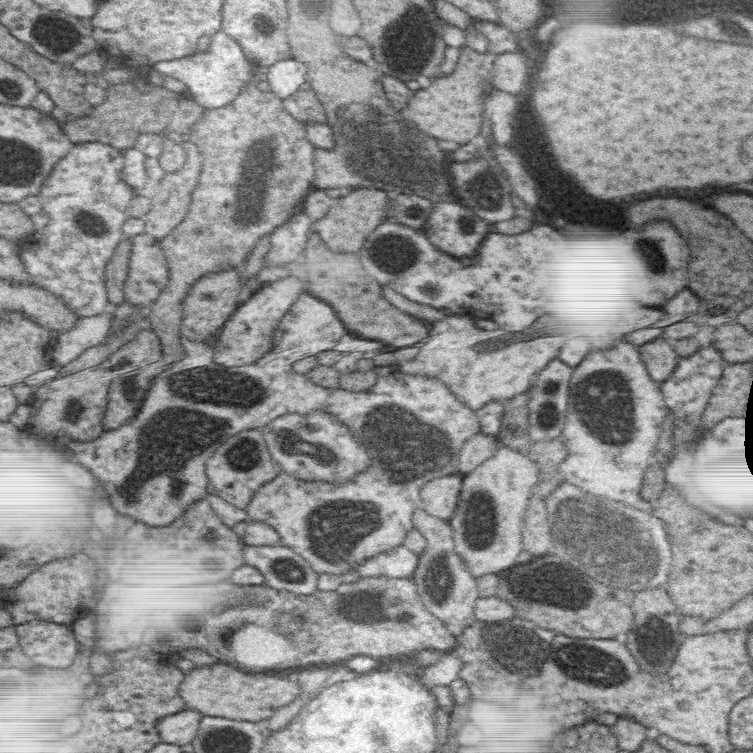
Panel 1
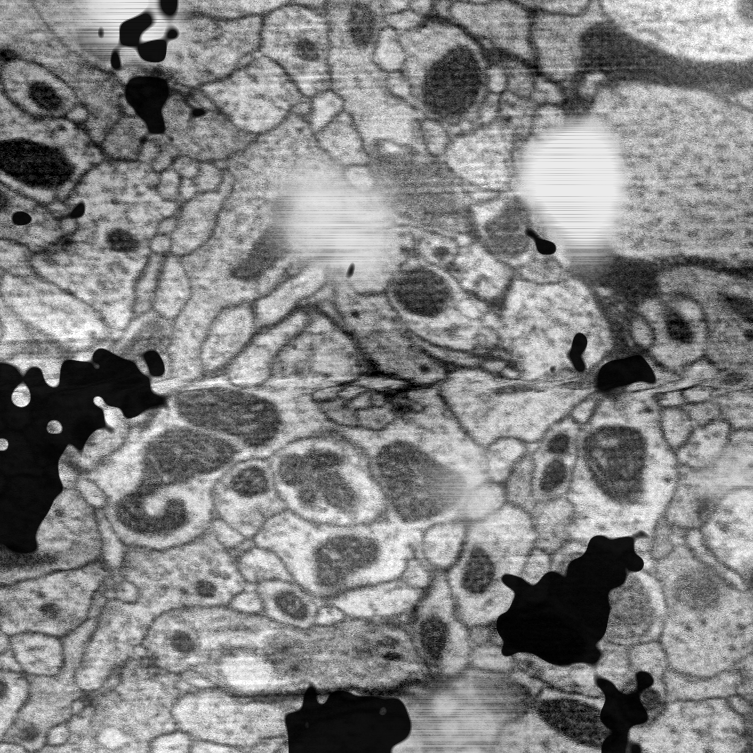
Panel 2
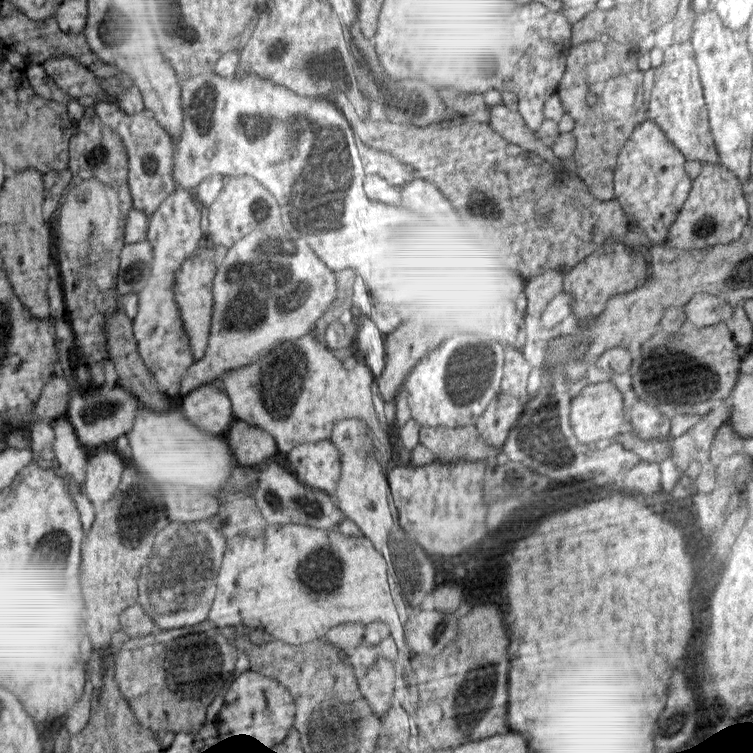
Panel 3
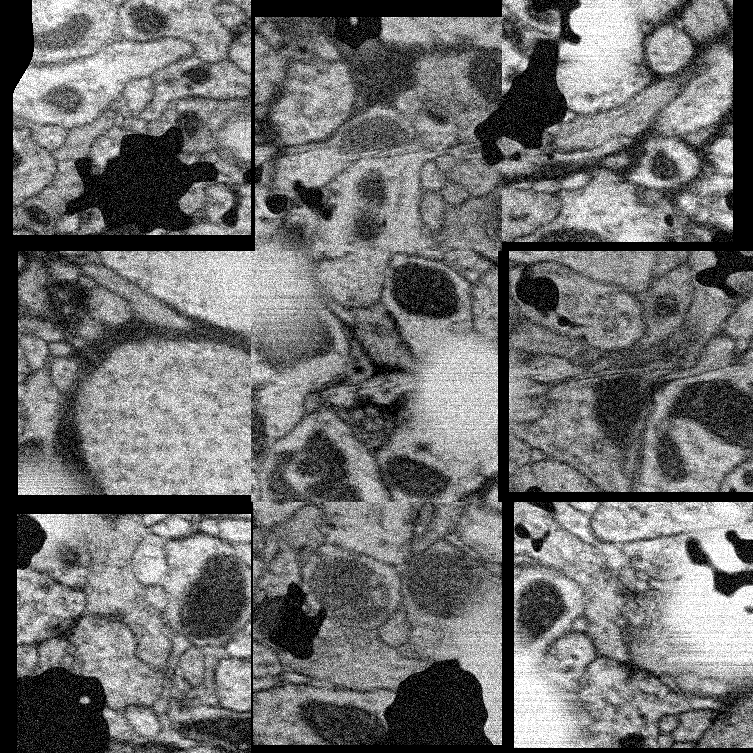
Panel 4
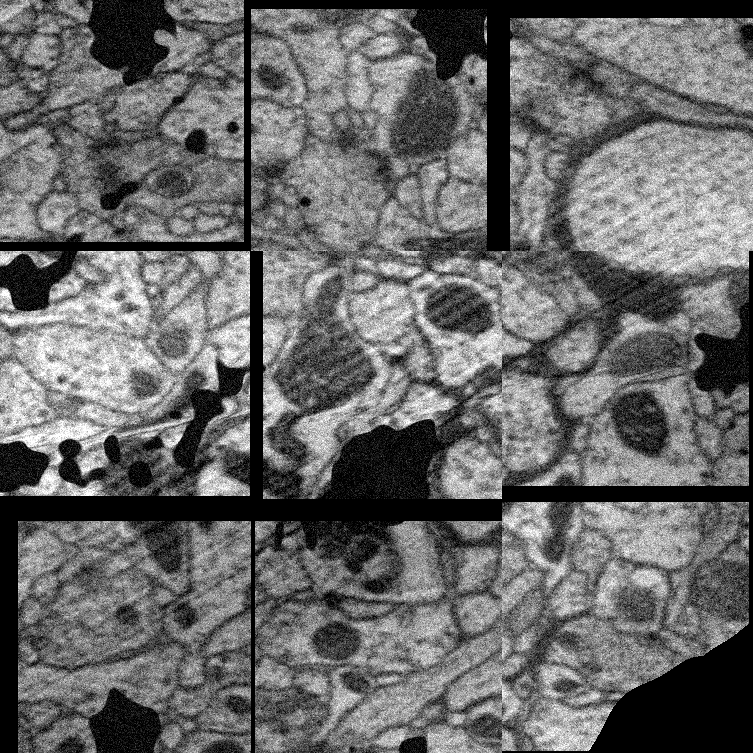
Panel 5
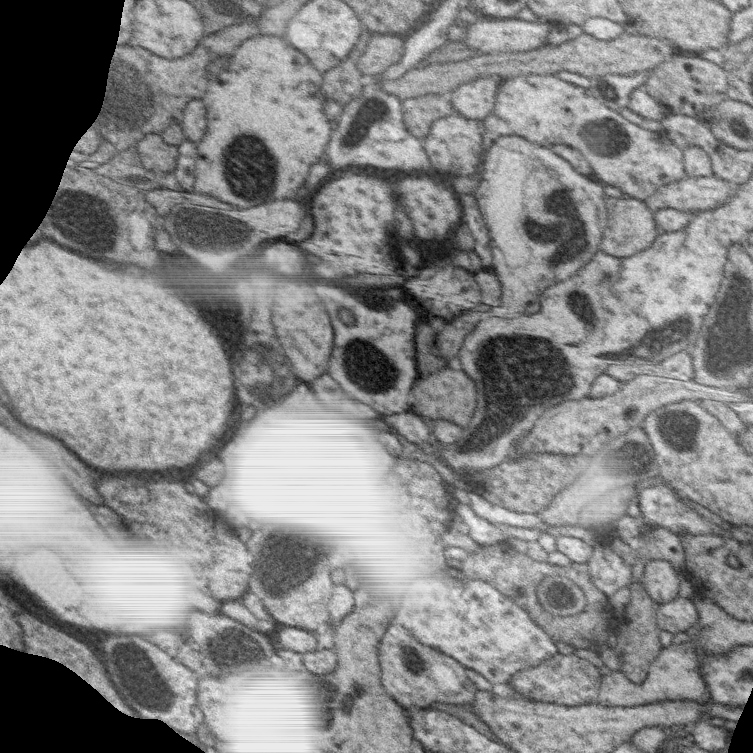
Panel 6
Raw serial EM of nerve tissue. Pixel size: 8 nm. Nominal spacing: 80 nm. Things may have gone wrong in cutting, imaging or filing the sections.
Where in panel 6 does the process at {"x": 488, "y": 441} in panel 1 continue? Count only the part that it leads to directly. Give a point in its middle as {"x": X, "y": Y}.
{"x": 419, "y": 112}

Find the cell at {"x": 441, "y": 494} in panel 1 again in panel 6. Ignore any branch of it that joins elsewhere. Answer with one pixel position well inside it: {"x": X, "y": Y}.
{"x": 474, "y": 99}

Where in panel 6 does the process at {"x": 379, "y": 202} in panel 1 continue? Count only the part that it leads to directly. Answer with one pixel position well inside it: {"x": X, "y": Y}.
{"x": 449, "y": 393}

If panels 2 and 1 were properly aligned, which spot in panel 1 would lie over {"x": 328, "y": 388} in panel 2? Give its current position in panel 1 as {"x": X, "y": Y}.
{"x": 311, "y": 357}

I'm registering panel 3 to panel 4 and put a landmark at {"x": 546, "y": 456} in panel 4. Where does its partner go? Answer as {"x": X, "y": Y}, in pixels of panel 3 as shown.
{"x": 260, "y": 0}

